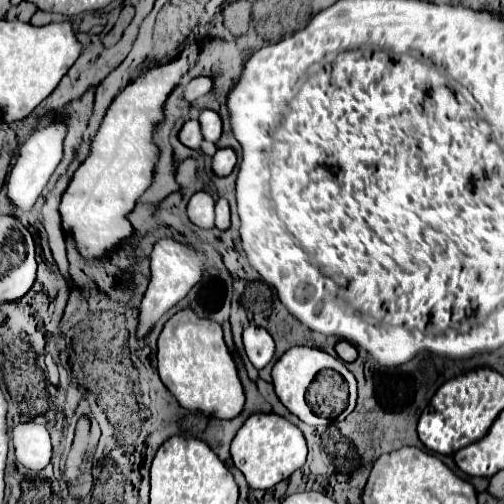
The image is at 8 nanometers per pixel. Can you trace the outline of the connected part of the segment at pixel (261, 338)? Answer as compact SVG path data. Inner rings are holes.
M257 325L247 327L243 331L243 343L245 343L245 353L249 361L257 369L263 369L273 359L275 343L273 343L273 337L263 327L257 327Z

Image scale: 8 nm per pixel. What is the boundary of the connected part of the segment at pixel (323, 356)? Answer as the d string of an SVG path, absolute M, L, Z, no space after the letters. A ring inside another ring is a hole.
M297 345L297 347L291 347L273 367L273 385L275 385L275 393L279 397L279 401L293 413L297 415L303 423L307 425L315 425L317 423L317 417L315 413L307 407L305 403L305 391L309 387L309 383L313 381L313 377L321 371L321 369L335 369L339 371L347 381L349 381L349 389L355 389L355 377L353 373L345 367L345 363L337 357L331 357L327 355L325 351L319 351L319 349L313 349L313 347L303 347L303 345Z

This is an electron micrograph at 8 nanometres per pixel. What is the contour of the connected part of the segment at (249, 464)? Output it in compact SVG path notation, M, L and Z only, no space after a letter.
M275 413L251 415L231 443L231 459L235 467L245 475L251 489L271 489L279 481L291 477L291 473L305 463L305 457L307 445L299 427Z

